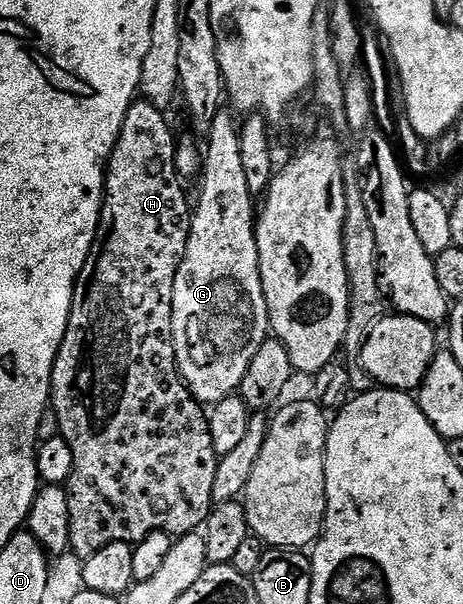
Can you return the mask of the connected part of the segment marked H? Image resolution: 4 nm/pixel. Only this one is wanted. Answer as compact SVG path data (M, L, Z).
M136 99L125 115L121 135L117 139L111 158L107 161L107 183L103 194L103 210L99 220L99 230L95 236L89 259L79 273L75 284L73 303L69 311L69 323L61 347L57 351L57 359L53 363L49 405L55 410L59 420L60 434L68 441L69 448L73 451L72 475L65 484L69 499L70 552L82 559L97 555L97 551L101 551L101 547L105 547L109 543L121 543L122 541L137 543L150 533L164 532L172 535L194 533L207 520L213 508L213 479L221 457L214 451L208 414L205 412L204 406L191 396L191 391L187 388L183 378L180 377L179 367L175 364L173 283L177 279L177 271L183 262L185 247L191 234L193 209L189 201L187 205L187 197L183 194L184 182L175 169L177 137L171 134L171 125L163 113L166 112L153 102Z

